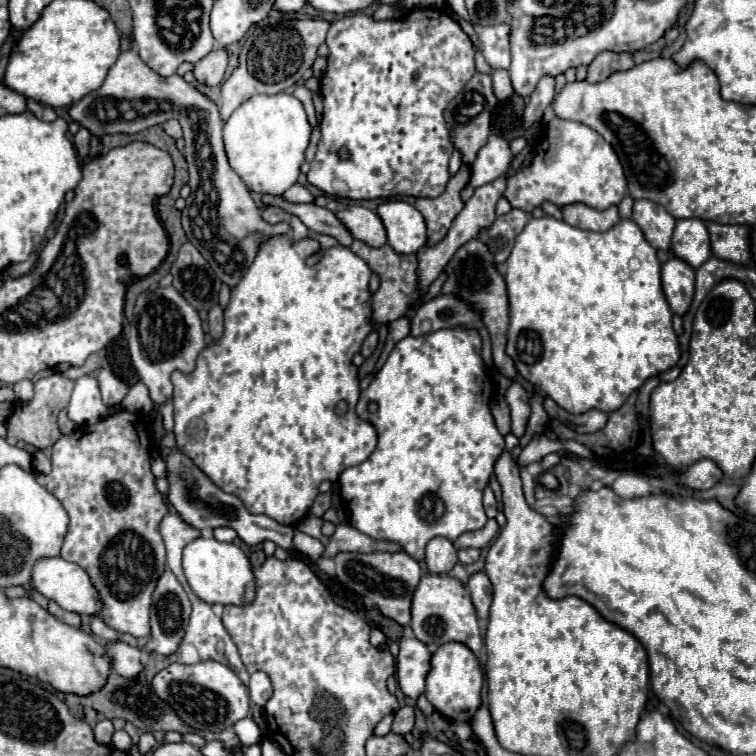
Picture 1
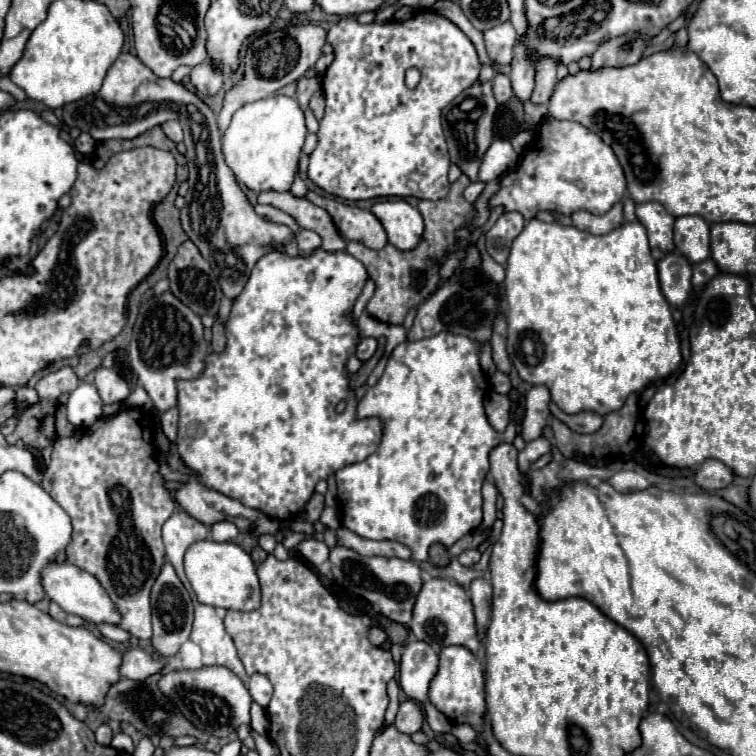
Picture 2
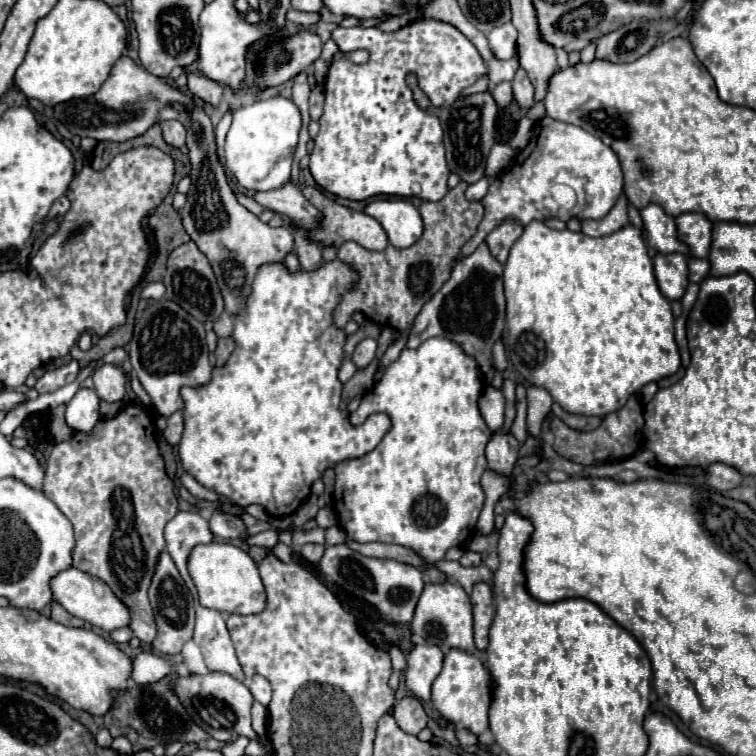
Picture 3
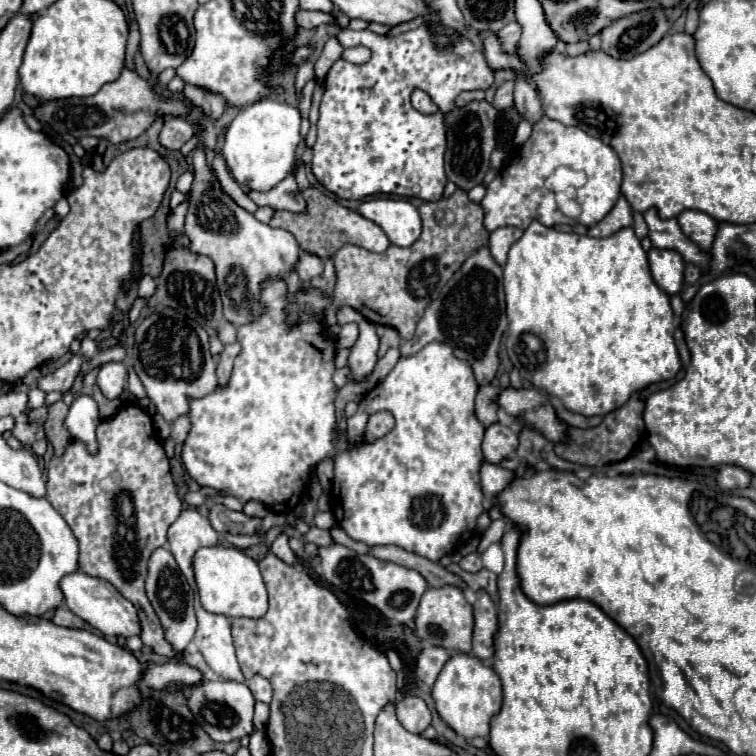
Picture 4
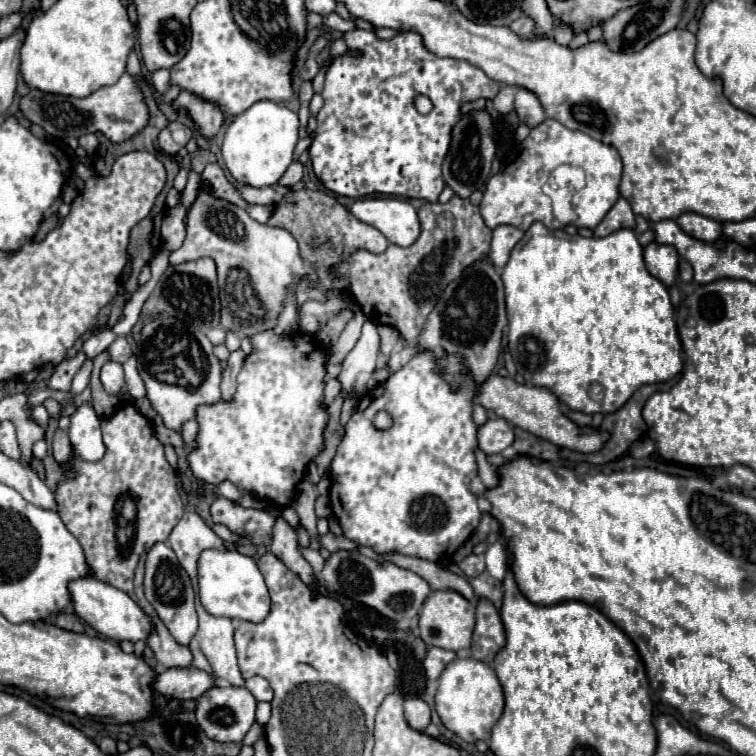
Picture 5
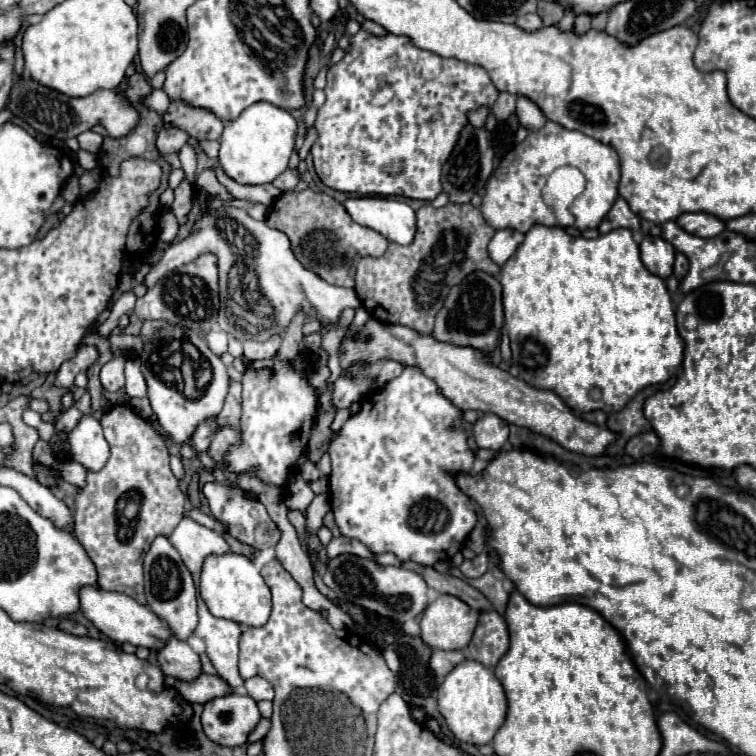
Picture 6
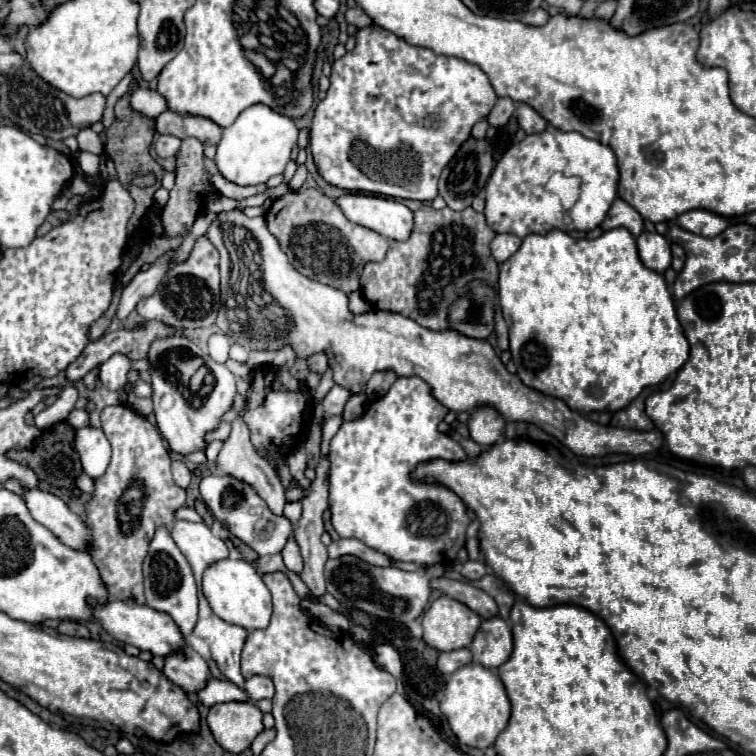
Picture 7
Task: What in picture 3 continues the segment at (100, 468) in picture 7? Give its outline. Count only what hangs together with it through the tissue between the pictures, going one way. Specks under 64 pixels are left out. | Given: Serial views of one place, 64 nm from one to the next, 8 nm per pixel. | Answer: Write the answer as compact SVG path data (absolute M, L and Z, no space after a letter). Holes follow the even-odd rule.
M80 388L66 408L66 422L78 432L88 432L100 420L100 398L92 388Z

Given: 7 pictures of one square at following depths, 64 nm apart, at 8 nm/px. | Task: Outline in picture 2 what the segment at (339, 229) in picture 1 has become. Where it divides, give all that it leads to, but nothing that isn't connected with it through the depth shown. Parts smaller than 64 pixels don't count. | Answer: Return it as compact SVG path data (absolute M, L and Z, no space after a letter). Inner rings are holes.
M262 192L258 196L258 202L260 204L270 204L278 210L284 210L302 228L314 230L316 234L320 234L324 250L330 250L330 252L332 250L342 250L348 244L348 240L338 232L330 214L324 208L312 204L306 198L296 198L288 192Z

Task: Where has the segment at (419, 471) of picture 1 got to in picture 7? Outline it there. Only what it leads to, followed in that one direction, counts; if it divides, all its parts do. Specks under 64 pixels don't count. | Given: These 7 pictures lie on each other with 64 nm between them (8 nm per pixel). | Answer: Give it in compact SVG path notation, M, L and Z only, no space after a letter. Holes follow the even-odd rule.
M400 376L400 378L390 386L390 390L388 390L384 396L374 398L374 400L368 402L368 406L366 406L366 410L364 410L364 414L362 414L360 418L350 420L350 422L344 422L344 424L340 426L340 430L336 432L336 436L334 436L332 442L330 442L330 512L332 512L332 526L334 526L334 530L336 530L342 538L356 538L356 540L364 542L366 546L370 546L370 548L374 548L374 550L378 550L378 552L382 552L382 554L394 558L394 560L414 562L414 564L418 564L418 566L448 564L448 562L452 562L452 560L456 558L458 550L464 546L466 528L468 528L468 524L470 524L470 516L468 516L466 504L464 504L450 488L446 488L444 484L440 484L440 482L420 482L420 480L416 480L416 478L412 476L412 474L414 474L414 468L416 468L418 464L422 464L422 462L430 462L430 460L436 460L436 458L442 458L442 460L448 460L448 462L466 460L464 448L462 448L454 438L446 436L446 434L442 434L442 432L438 430L438 424L446 418L448 412L450 412L450 410L448 410L444 404L440 404L440 402L432 396L430 386L428 386L422 378L418 378L418 376Z

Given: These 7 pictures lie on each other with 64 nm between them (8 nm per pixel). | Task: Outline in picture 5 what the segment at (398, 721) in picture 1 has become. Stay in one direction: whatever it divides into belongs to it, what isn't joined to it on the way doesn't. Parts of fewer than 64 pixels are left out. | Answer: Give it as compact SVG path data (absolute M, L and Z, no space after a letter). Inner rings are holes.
M408 698L404 700L404 718L410 728L424 732L430 724L430 706L420 698Z

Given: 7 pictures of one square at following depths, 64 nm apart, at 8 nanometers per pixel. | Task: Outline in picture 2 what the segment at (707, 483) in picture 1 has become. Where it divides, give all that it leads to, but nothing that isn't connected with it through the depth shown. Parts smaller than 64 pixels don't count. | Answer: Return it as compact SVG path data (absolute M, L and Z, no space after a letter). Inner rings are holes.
M706 460L694 474L694 482L704 490L718 490L728 486L734 480L734 474L720 460Z

